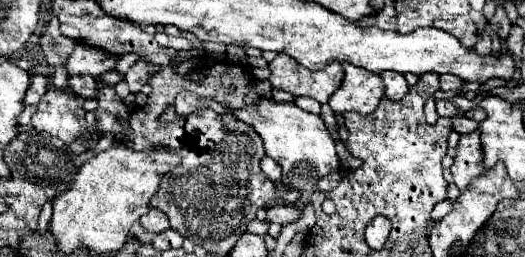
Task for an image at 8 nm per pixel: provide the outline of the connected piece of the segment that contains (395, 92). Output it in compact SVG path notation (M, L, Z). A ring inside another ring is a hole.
M384 72L380 74L382 80L384 80L384 94L390 98L390 100L400 100L406 92L408 92L408 84L406 84L406 78L402 74L396 74L396 72Z

